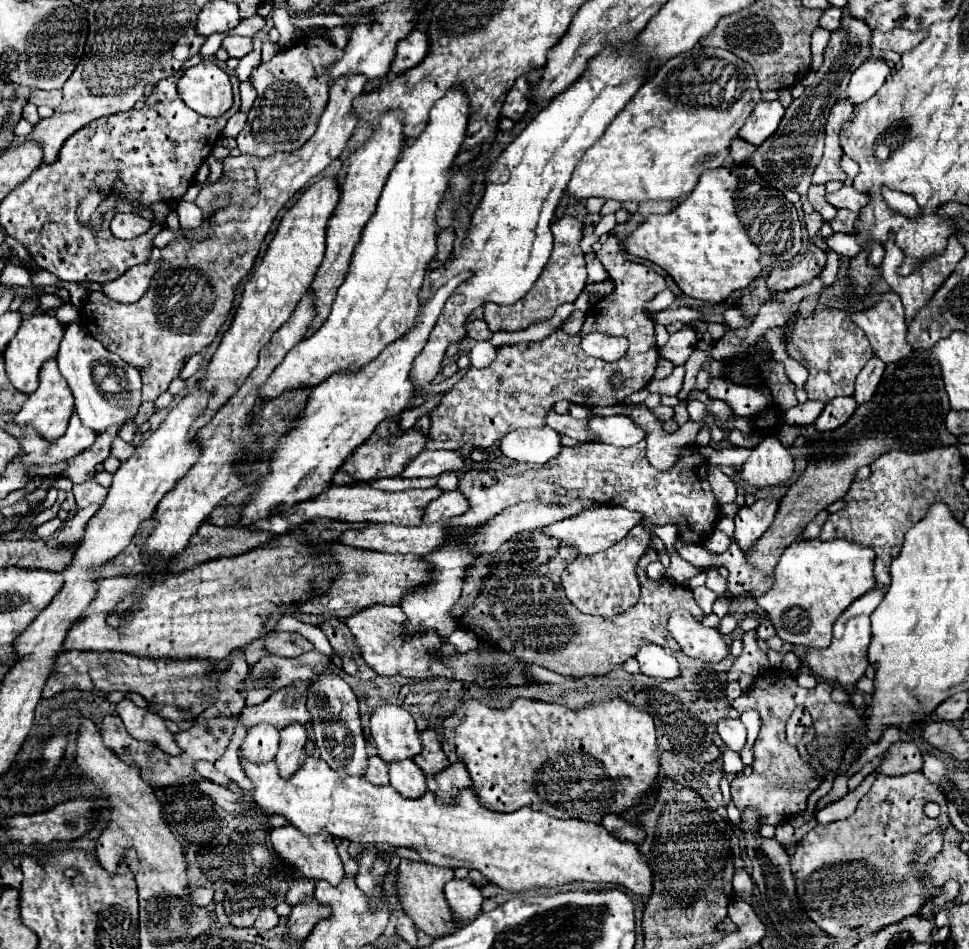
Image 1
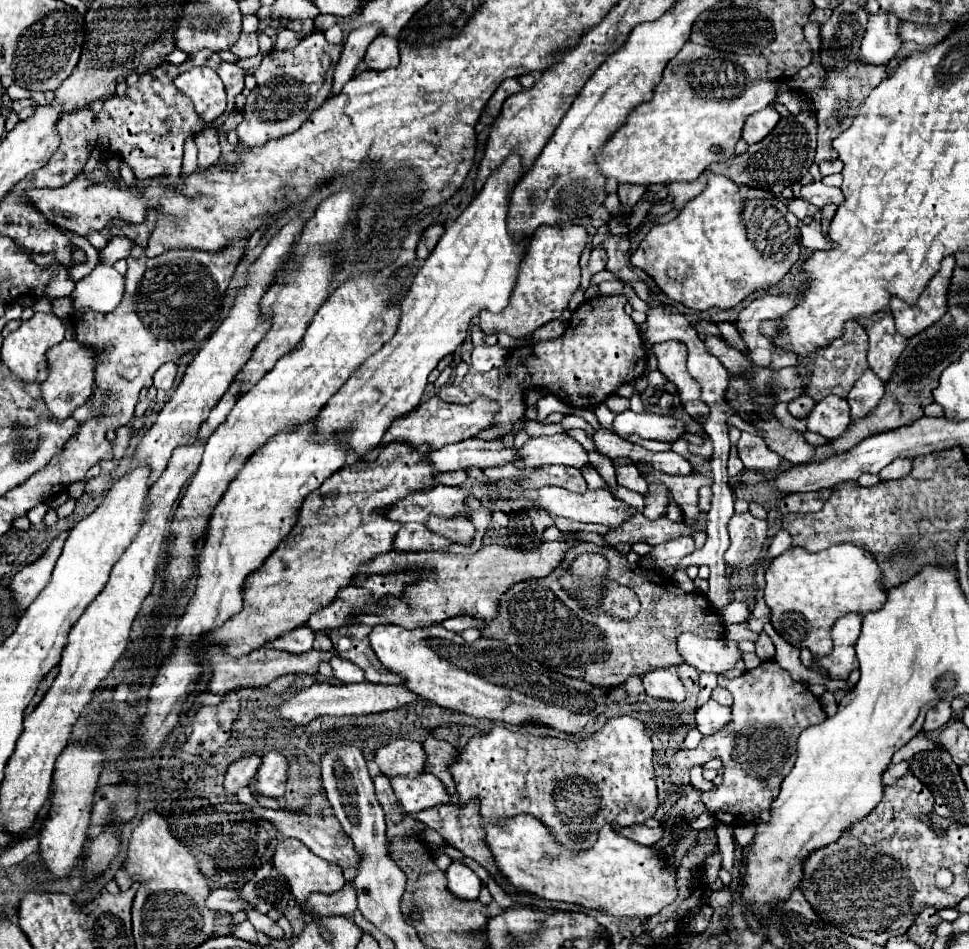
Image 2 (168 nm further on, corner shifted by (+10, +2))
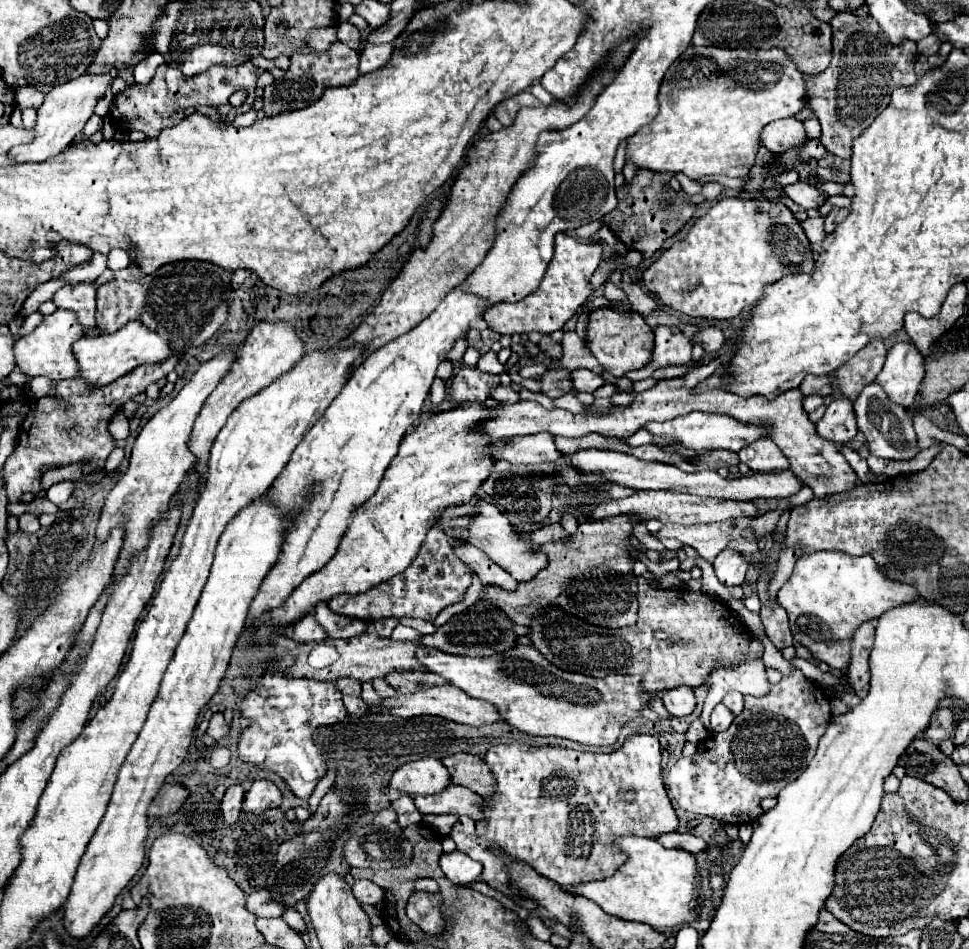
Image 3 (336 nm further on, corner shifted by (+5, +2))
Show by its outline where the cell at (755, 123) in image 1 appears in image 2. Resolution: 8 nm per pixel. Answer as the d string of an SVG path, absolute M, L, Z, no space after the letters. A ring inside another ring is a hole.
M766 107L764 111L758 111L756 115L750 115L748 123L744 125L742 139L748 145L754 145L754 143L762 141L768 135L768 131L772 131L776 127L778 121L780 121L778 111L774 107Z

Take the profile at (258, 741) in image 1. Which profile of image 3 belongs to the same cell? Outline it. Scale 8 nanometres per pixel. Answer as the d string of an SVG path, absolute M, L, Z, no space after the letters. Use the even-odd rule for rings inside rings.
M241 783L231 785L225 791L225 797L221 801L221 811L223 811L223 819L225 819L227 825L231 825L231 823L237 821L241 805L243 805L243 797L245 797L245 787Z

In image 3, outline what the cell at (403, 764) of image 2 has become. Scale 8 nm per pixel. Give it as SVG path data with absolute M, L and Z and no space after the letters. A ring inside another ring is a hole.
M423 757L401 765L389 781L389 787L409 795L433 795L449 785L449 771L435 757Z

